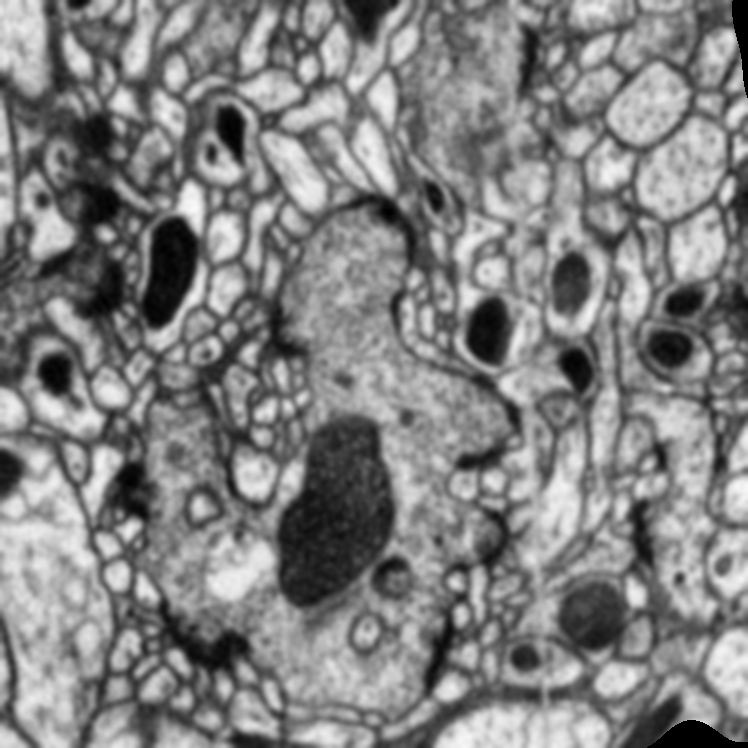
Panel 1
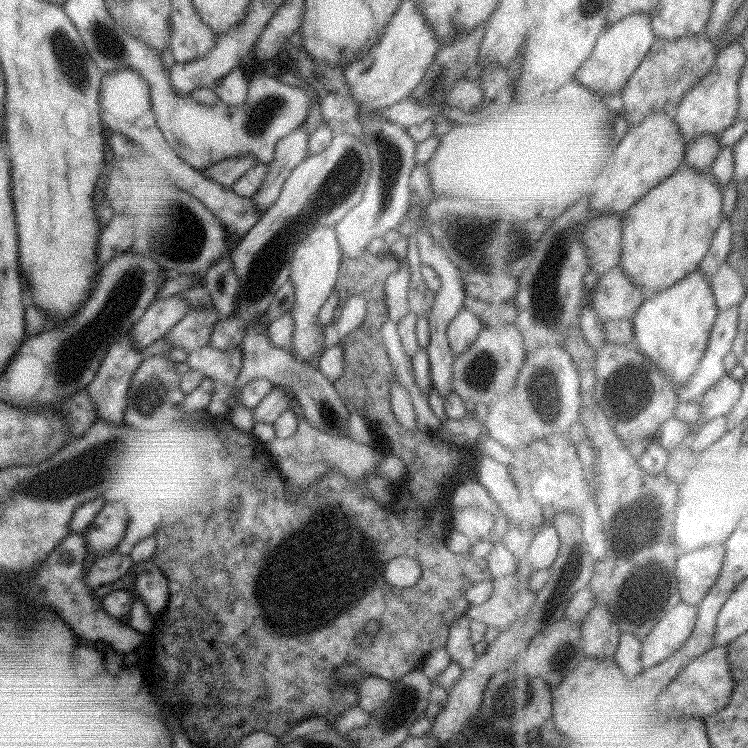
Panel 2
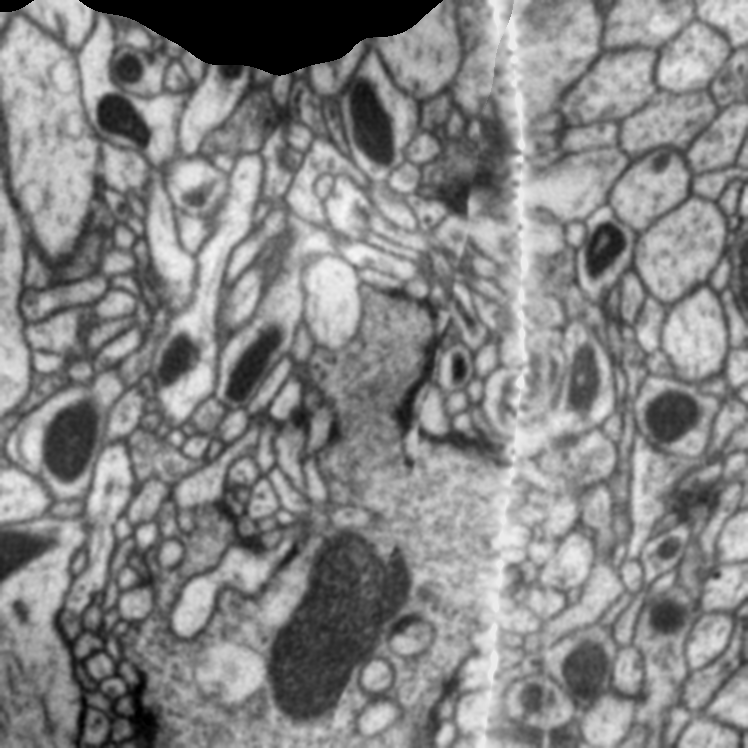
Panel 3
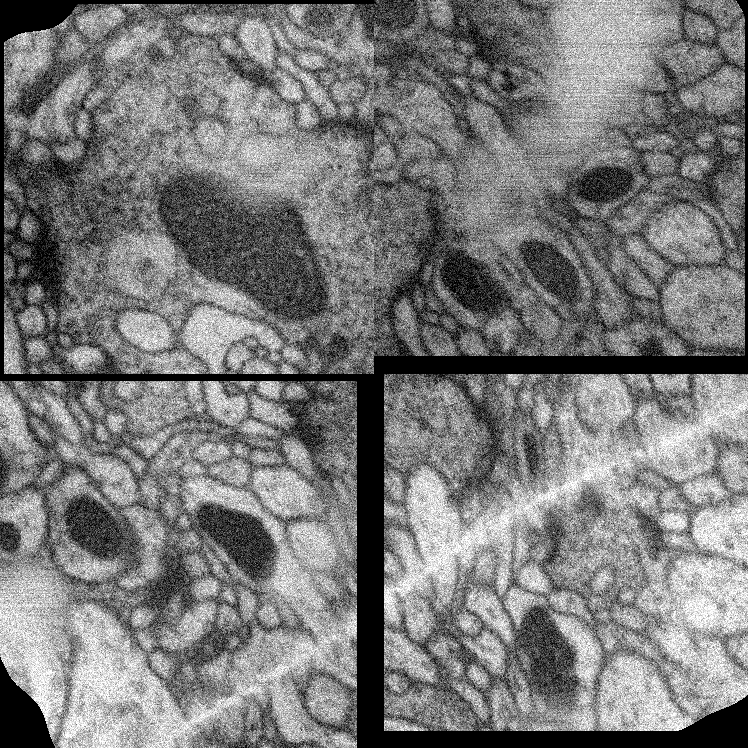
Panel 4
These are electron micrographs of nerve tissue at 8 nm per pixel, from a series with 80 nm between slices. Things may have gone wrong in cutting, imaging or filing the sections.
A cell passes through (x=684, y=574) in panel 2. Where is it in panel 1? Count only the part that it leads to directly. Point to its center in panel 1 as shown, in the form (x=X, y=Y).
(x=745, y=497)

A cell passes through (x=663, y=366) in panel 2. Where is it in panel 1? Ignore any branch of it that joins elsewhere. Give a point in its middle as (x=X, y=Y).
(x=697, y=247)

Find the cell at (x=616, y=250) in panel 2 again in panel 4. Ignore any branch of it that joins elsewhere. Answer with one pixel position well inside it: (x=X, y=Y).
(x=629, y=274)

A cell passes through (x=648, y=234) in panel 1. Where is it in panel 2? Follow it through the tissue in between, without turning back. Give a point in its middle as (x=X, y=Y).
(x=616, y=299)

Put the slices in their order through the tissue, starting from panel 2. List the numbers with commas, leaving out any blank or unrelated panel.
2, 3, 4, 1

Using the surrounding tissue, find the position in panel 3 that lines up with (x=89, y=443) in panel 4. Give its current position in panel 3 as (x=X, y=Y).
(x=112, y=520)

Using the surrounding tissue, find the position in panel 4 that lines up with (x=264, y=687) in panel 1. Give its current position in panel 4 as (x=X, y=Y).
(x=88, y=140)

